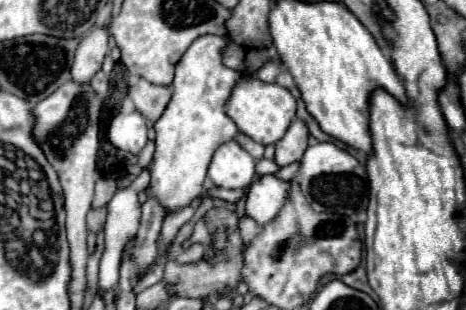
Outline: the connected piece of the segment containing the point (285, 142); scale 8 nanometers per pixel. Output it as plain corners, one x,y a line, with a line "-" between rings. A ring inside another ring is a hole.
293,120
285,136
275,144
275,164
277,166
289,166
293,162
299,162
303,152
307,150
309,130
303,120

